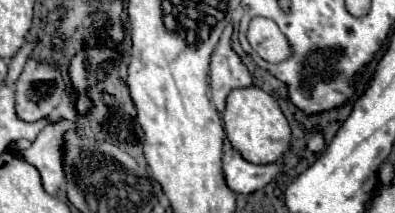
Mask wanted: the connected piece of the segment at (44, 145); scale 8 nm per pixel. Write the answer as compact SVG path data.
M57 117L53 123L49 123L39 137L33 141L29 149L23 151L23 159L37 167L43 179L43 187L49 195L55 195L57 189L67 181L63 171L65 161L65 133L77 131L79 125L75 121L69 121L65 117Z

